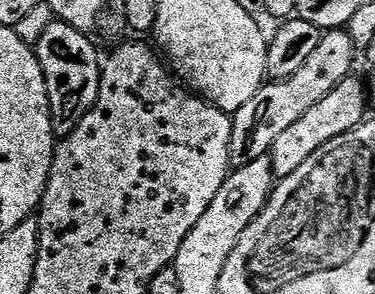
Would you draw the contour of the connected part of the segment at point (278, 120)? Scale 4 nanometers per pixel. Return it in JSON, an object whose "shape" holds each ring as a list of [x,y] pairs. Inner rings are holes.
{"shape":[[[346,29],[328,30],[321,44],[305,60],[302,68],[297,68],[293,76],[282,80],[264,81],[263,87],[245,104],[231,120],[231,139],[229,140],[229,160],[232,167],[244,166],[258,158],[268,157],[272,144],[281,132],[286,132],[305,112],[316,107],[333,88],[352,77],[351,65],[355,62],[357,51]]]}

